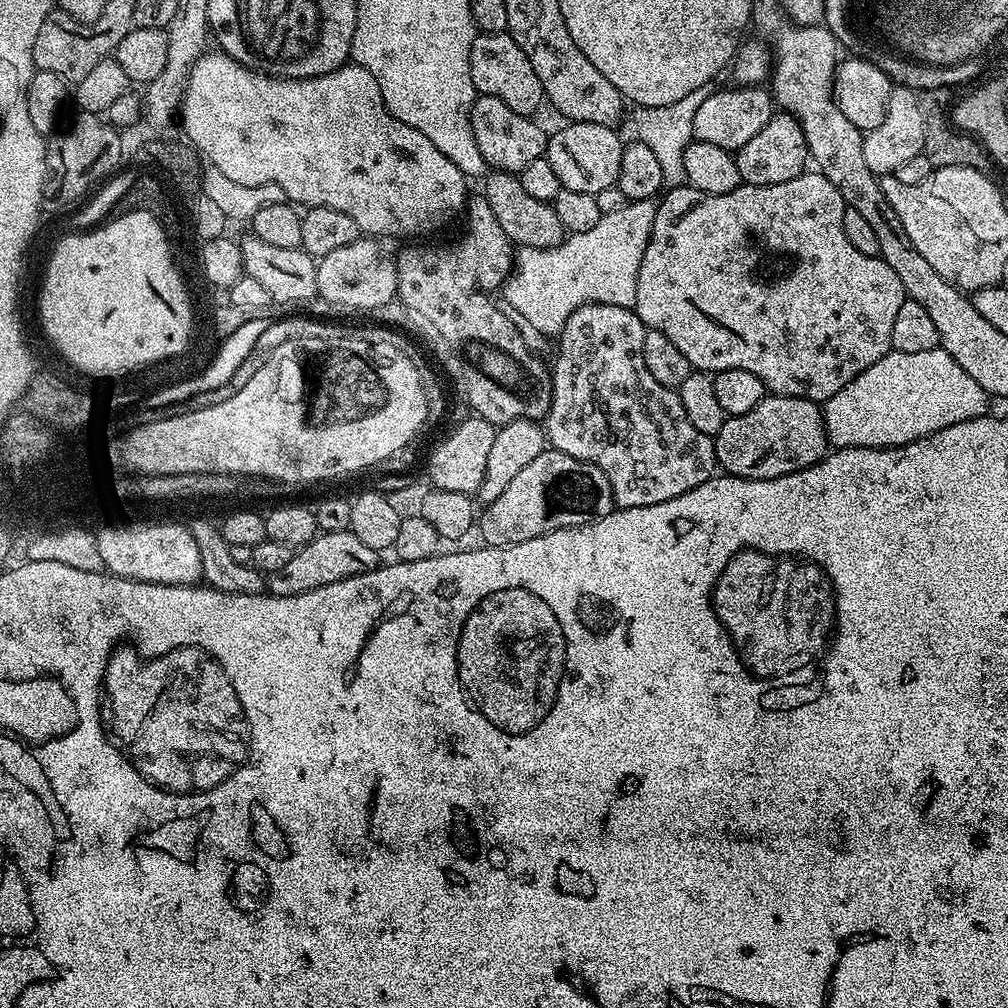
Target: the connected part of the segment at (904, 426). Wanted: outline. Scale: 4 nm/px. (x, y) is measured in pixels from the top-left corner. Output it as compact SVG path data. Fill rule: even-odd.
M944 348L921 350L918 354L902 354L890 351L874 366L870 366L858 378L851 380L834 398L823 401L824 429L828 435L828 443L833 449L838 448L897 448L903 444L914 442L918 438L926 438L946 426L954 426L958 422L973 420L979 416L989 415L990 397L988 393L946 354Z

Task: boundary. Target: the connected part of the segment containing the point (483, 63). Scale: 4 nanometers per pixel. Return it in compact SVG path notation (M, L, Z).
M507 30L477 34L470 46L470 78L479 95L493 96L506 102L506 106L510 106L510 110L514 110L514 114L535 117L540 103L543 105L546 100L542 82L538 78L538 74L534 74L534 66L530 66L530 58L524 53L522 46L518 46L518 42L514 42L514 38Z

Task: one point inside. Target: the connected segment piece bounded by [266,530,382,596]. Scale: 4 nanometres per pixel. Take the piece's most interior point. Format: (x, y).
(330, 556)

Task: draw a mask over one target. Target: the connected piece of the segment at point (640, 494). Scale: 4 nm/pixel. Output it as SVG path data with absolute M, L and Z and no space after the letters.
M584 304L570 318L566 318L564 328L558 333L560 340L560 357L556 365L551 365L552 373L552 405L546 417L546 440L555 451L562 454L570 454L570 458L578 458L598 466L606 478L610 478L612 487L612 502L616 508L641 508L642 506L654 506L658 502L670 502L670 498L678 498L678 494L686 494L702 482L712 479L717 475L718 465L716 463L716 446L713 437L694 430L690 418L686 418L686 410L682 410L680 393L675 388L662 386L650 370L646 370L646 358L644 357L644 323L638 318L638 314L632 308L623 308L613 304Z

